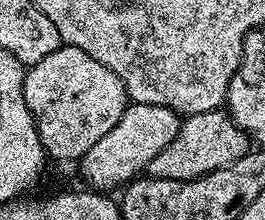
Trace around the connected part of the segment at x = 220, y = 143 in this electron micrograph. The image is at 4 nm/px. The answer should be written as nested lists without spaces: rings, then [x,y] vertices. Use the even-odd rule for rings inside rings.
[[[226,110],[206,111],[186,116],[180,122],[177,137],[165,145],[153,161],[149,161],[146,174],[152,179],[168,179],[169,181],[189,181],[199,179],[202,175],[213,173],[222,167],[233,165],[249,150],[249,136],[241,130]]]

